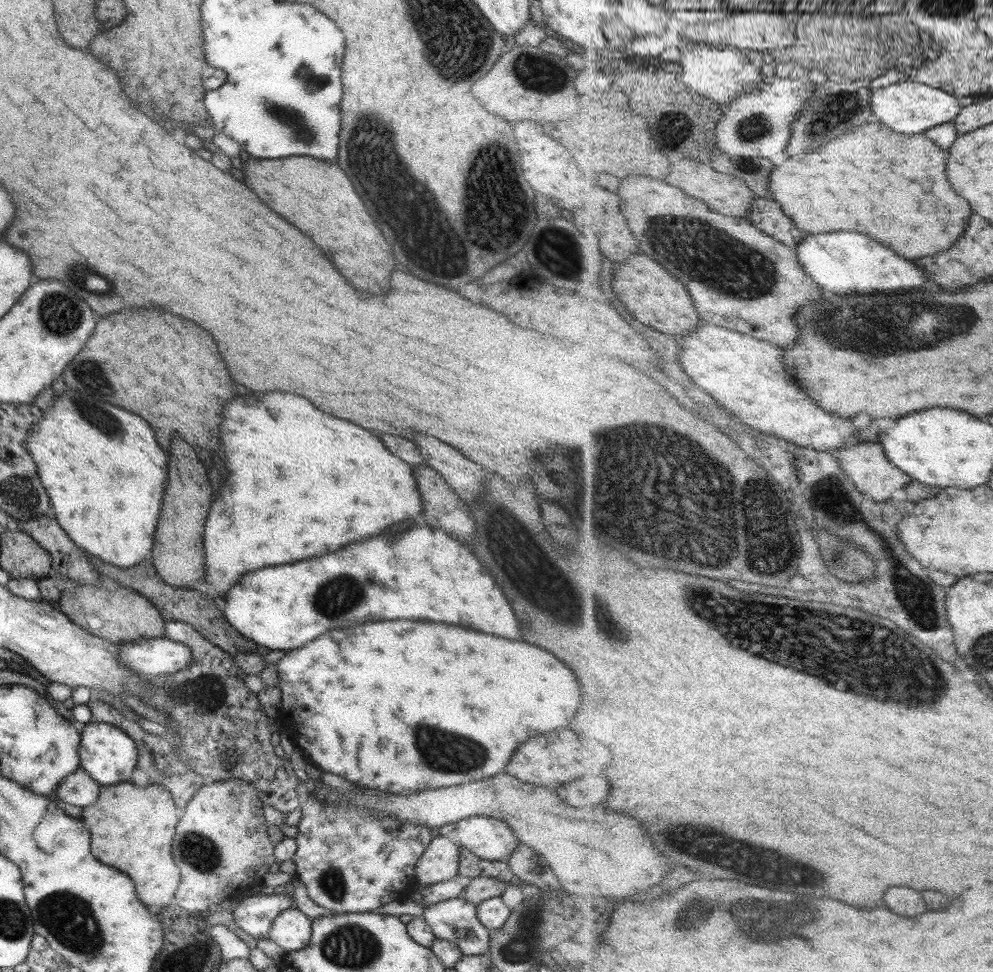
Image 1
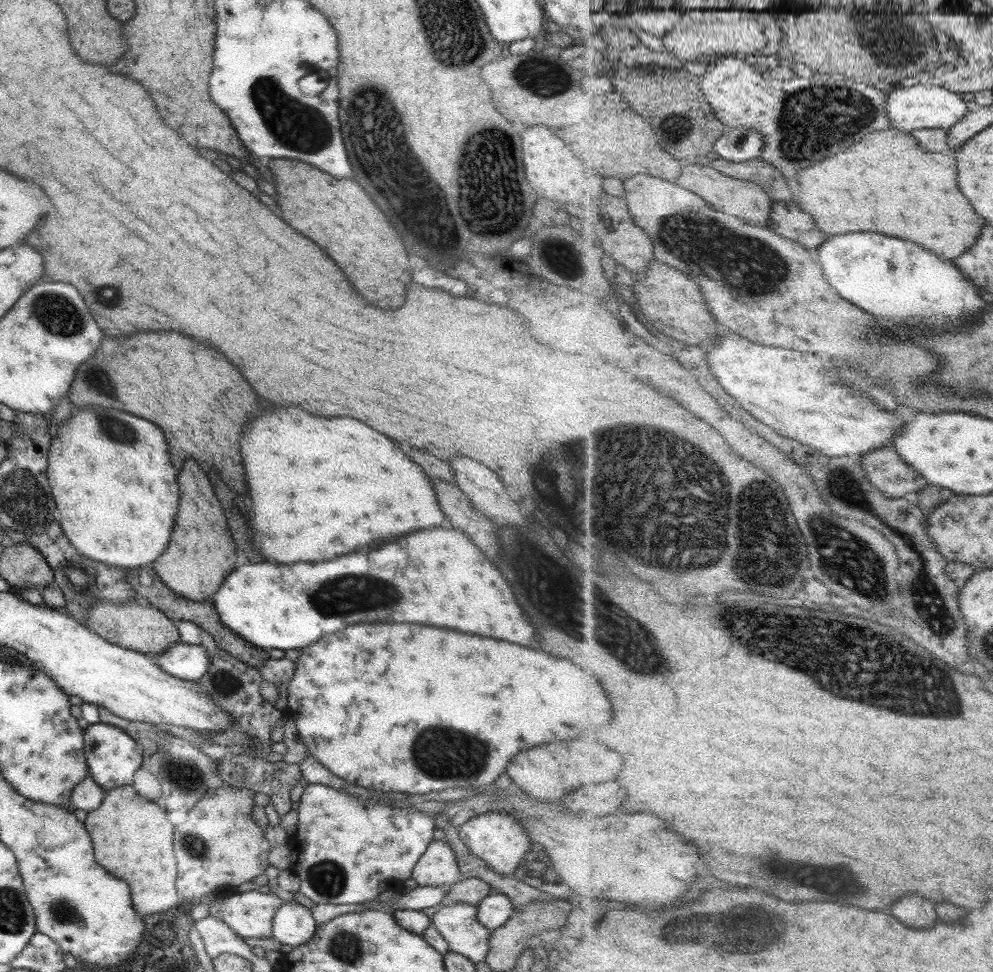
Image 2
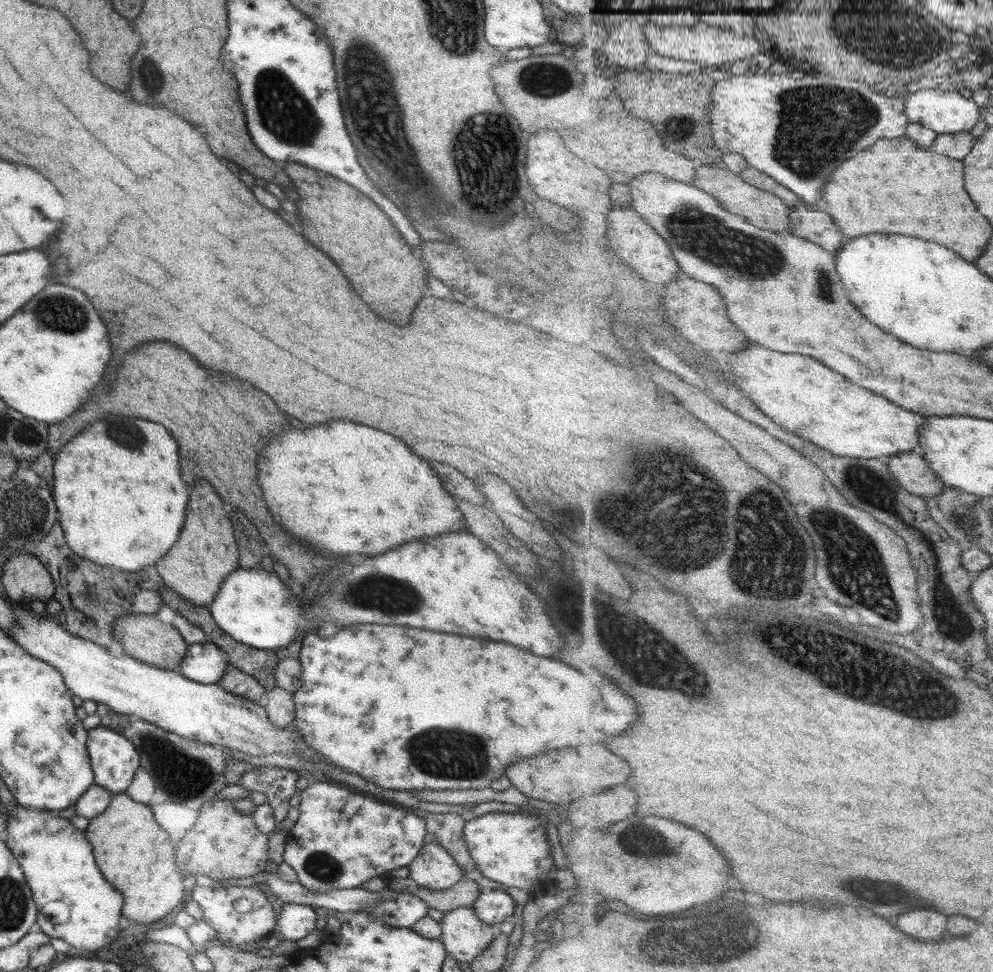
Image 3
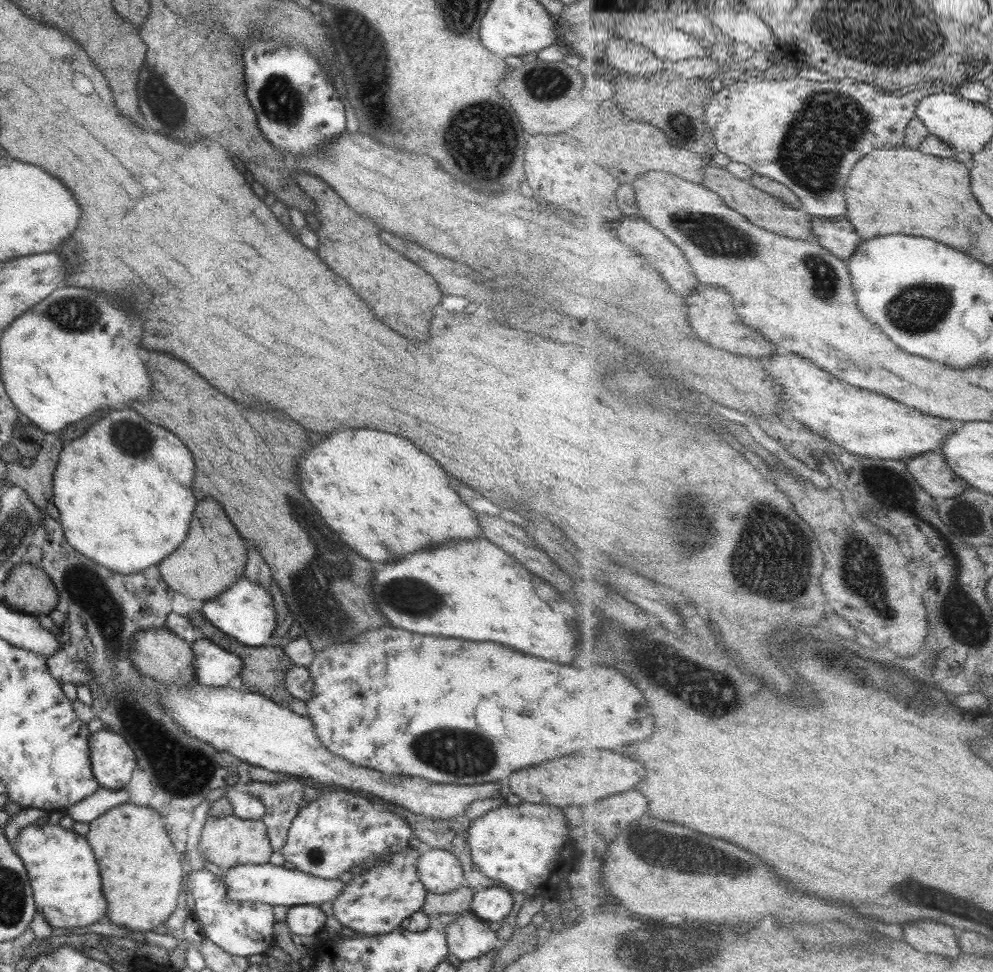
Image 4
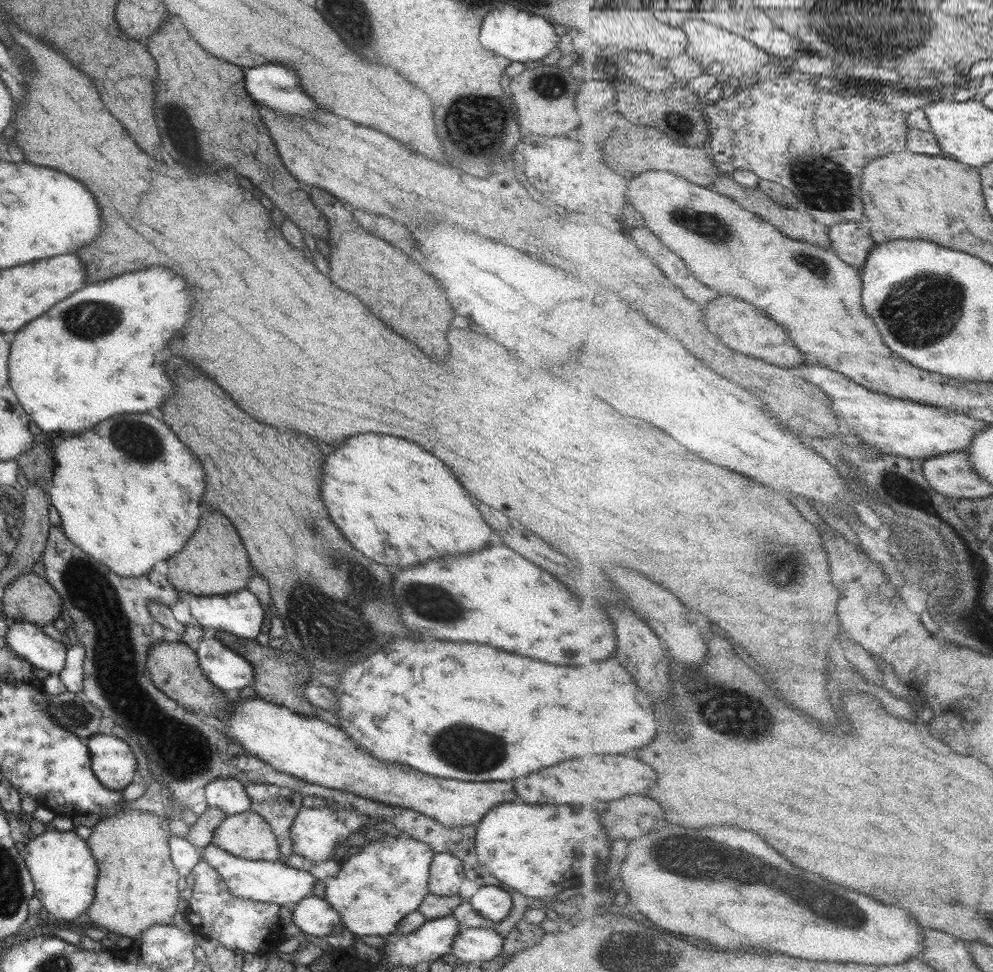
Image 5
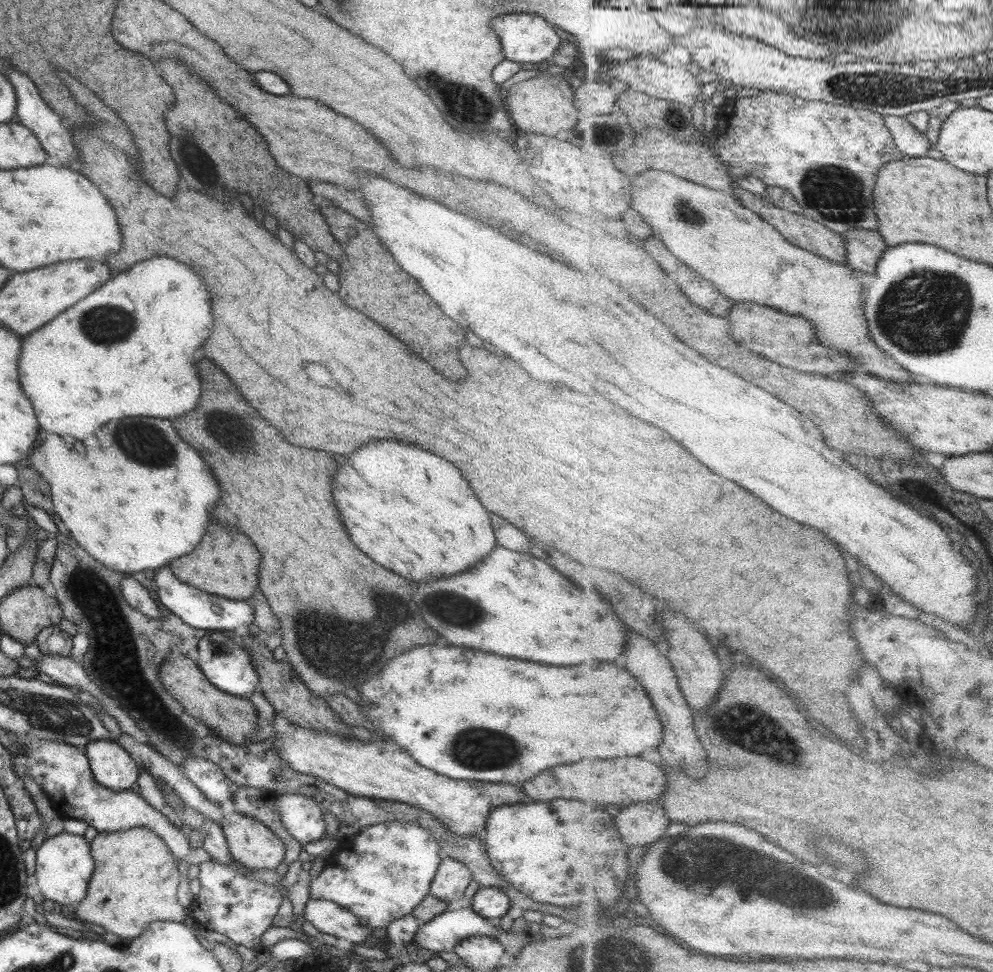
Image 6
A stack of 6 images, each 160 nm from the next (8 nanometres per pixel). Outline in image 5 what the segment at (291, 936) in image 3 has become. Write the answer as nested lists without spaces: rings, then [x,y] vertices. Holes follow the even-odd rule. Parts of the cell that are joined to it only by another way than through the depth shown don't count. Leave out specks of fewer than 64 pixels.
[[[314,895],[295,903],[289,923],[295,925],[298,935],[331,936],[340,934],[343,928],[339,913],[328,902]]]

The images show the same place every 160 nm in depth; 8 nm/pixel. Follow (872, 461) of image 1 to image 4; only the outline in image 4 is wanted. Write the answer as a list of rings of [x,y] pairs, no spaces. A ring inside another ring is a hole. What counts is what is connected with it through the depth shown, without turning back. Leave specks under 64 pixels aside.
[[[932,451],[909,459],[908,467],[916,481],[939,500],[959,496],[970,487],[962,476],[954,472],[941,452]]]

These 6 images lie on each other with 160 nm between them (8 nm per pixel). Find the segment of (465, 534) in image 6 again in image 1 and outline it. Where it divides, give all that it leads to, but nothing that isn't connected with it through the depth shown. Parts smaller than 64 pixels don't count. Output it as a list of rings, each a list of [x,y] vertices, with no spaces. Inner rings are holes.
[[[273,392],[273,394],[261,394],[253,398],[239,398],[233,400],[225,412],[223,412],[223,422],[221,422],[221,442],[223,442],[223,452],[225,452],[225,466],[227,466],[227,482],[220,493],[213,495],[212,503],[204,524],[204,559],[206,566],[206,583],[212,586],[217,592],[217,596],[223,598],[224,592],[239,578],[239,574],[245,574],[247,570],[255,570],[259,566],[273,566],[273,564],[291,563],[303,560],[303,558],[313,558],[313,556],[323,556],[329,552],[335,552],[351,542],[357,540],[367,540],[369,536],[379,534],[383,528],[395,524],[395,522],[405,522],[405,520],[415,520],[422,514],[422,498],[419,494],[412,468],[406,462],[399,462],[377,436],[371,432],[347,424],[345,420],[331,418],[319,410],[315,410],[305,398],[293,396],[293,394],[283,394],[283,392]]]

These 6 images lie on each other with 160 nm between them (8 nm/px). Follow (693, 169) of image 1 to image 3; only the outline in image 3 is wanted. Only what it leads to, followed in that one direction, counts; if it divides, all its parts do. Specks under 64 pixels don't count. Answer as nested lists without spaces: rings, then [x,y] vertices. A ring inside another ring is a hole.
[[[698,164],[693,185],[701,188],[703,192],[707,192],[707,194],[718,198],[719,202],[728,211],[745,217],[749,222],[754,223],[755,226],[762,227],[763,230],[787,233],[790,230],[790,226],[792,226],[792,222],[790,221],[792,208],[788,207],[782,198],[772,194],[770,191],[753,186],[741,175],[732,173],[727,168],[719,168],[715,164],[713,166],[701,166],[701,164]]]

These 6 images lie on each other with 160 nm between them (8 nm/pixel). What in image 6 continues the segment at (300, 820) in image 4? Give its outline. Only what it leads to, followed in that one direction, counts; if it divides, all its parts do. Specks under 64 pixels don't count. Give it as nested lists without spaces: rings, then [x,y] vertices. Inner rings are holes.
[[[276,794],[273,801],[283,828],[301,846],[321,839],[325,828],[323,810],[312,798],[300,794]]]

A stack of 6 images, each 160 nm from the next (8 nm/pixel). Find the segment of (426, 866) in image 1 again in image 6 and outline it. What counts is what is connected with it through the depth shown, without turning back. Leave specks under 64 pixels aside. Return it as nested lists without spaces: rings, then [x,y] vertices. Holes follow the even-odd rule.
[[[443,855],[431,880],[429,894],[441,902],[450,903],[462,898],[463,890],[469,882],[469,869],[463,863]]]

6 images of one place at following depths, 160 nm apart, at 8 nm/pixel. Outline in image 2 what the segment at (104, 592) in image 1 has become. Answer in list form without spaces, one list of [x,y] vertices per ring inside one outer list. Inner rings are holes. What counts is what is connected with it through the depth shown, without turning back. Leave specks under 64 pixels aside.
[[[134,600],[129,602],[95,602],[89,606],[84,626],[106,642],[151,657],[159,657],[169,647],[179,643],[174,622],[161,611],[143,608]]]

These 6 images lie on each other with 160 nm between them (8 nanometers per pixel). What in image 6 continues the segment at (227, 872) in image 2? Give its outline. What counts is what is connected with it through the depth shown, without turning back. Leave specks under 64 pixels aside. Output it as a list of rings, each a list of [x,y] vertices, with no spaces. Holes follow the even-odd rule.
[[[225,810],[218,824],[224,834],[231,858],[237,864],[252,870],[274,870],[284,859],[284,844],[258,820],[233,810]]]

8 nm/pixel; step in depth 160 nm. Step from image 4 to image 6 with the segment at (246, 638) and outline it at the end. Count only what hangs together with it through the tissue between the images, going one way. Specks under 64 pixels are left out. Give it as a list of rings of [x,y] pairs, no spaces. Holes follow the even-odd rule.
[[[169,566],[159,567],[154,571],[153,584],[157,592],[157,600],[183,625],[201,631],[223,631],[229,634],[236,634],[248,625],[252,625],[253,611],[243,602],[243,600],[227,600],[226,598],[209,594],[207,591],[199,590],[194,586],[182,583],[172,573]]]

